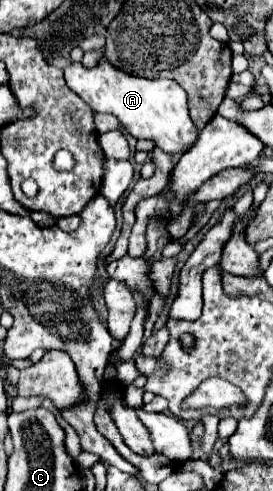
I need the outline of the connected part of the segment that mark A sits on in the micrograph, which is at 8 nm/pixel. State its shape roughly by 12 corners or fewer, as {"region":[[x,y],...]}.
{"region":[[70,63],[68,87],[166,153],[198,131],[172,79]]}

